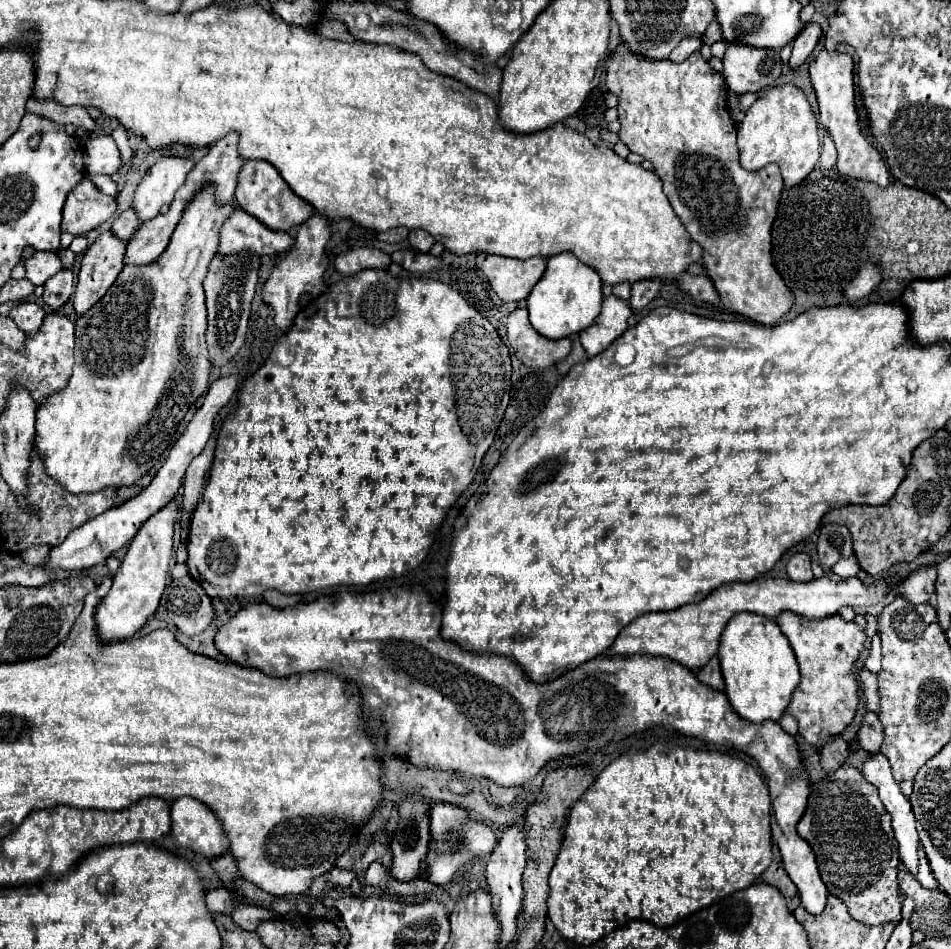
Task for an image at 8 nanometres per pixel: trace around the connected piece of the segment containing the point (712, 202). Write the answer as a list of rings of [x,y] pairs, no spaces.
[[[620,39],[616,49],[604,61],[608,91],[618,97],[618,121],[622,125],[620,139],[630,151],[640,153],[654,165],[654,173],[664,183],[676,215],[684,223],[690,237],[704,247],[704,267],[726,309],[740,313],[762,325],[776,325],[794,305],[794,293],[784,285],[776,265],[772,265],[772,221],[784,189],[778,165],[766,165],[760,171],[746,171],[738,163],[736,121],[728,107],[728,89],[720,73],[716,73],[700,51],[688,59],[674,63],[670,59],[648,59],[628,49]]]

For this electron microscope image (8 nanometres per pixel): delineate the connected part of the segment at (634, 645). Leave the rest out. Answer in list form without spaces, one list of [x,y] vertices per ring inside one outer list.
[[[828,571],[824,577],[812,579],[810,583],[794,583],[790,579],[766,577],[766,579],[754,579],[754,581],[748,583],[728,582],[726,585],[724,583],[721,585],[722,587],[714,589],[714,593],[710,593],[700,603],[687,604],[675,611],[646,612],[646,615],[644,615],[645,611],[641,609],[640,613],[637,609],[638,619],[633,619],[630,625],[625,626],[620,631],[620,635],[616,637],[610,649],[606,651],[606,655],[630,657],[630,655],[638,653],[638,655],[652,655],[652,657],[670,657],[672,661],[676,659],[676,663],[696,671],[696,669],[704,667],[710,661],[712,655],[716,655],[720,635],[722,635],[726,623],[730,621],[732,613],[752,611],[752,613],[766,615],[766,617],[774,619],[780,611],[792,611],[792,613],[798,613],[802,617],[816,619],[816,617],[826,617],[826,615],[838,613],[838,609],[842,605],[858,607],[858,605],[878,603],[894,583],[888,583],[884,579],[882,583],[866,587],[858,577],[840,579],[836,573]]]

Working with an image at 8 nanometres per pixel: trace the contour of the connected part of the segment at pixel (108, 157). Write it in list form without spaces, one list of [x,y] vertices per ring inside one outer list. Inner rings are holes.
[[[110,135],[90,137],[84,145],[82,161],[90,175],[114,175],[122,165],[120,151]]]

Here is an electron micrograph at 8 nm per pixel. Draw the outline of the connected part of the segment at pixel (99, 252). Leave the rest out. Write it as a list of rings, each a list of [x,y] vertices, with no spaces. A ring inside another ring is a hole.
[[[102,233],[84,253],[82,267],[78,273],[78,285],[74,293],[74,309],[82,315],[86,313],[116,281],[120,269],[124,267],[126,241],[112,237],[112,233]]]

